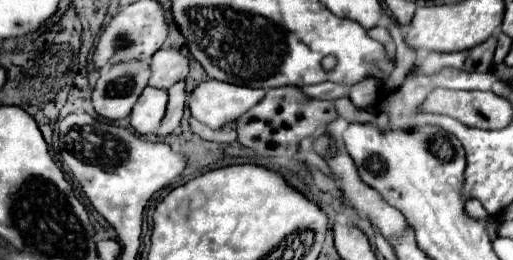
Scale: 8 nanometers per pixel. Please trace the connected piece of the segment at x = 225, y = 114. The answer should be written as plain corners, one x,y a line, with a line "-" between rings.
205,80
189,94
191,116
209,128
221,128
225,122
237,120
265,96
265,90
253,90
219,80

